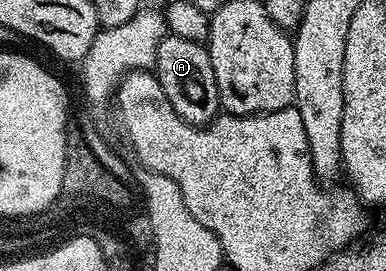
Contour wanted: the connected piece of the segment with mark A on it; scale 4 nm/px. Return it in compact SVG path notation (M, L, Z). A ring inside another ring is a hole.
M167 35L157 48L155 76L159 87L163 87L163 95L167 95L167 103L189 125L208 125L218 116L221 100L217 94L215 71L211 71L209 50L202 42L192 41Z

